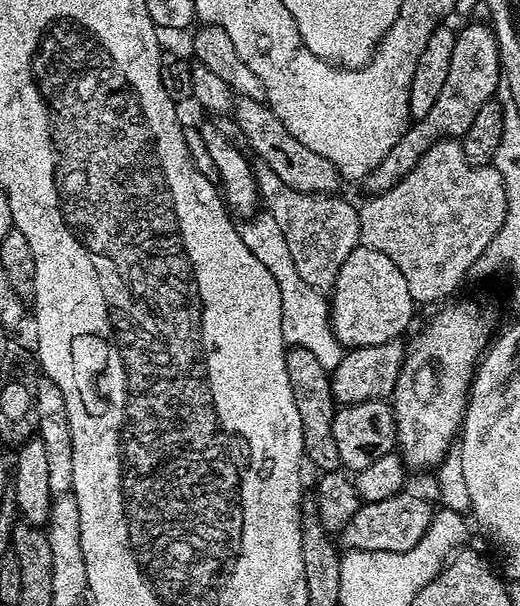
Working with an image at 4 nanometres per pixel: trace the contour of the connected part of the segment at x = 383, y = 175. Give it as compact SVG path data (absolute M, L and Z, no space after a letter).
M472 20L469 26L459 27L454 40L454 57L450 59L450 73L446 75L442 92L438 95L434 108L430 108L425 118L415 119L405 129L398 144L394 144L394 148L386 152L386 160L382 160L382 164L378 164L376 170L372 170L363 178L362 186L368 189L367 193L381 194L394 188L394 184L402 181L414 168L414 164L422 160L422 156L431 148L433 142L462 136L466 128L470 128L470 123L474 121L474 116L482 108L482 104L493 101L500 77L500 49L491 25L480 20Z

